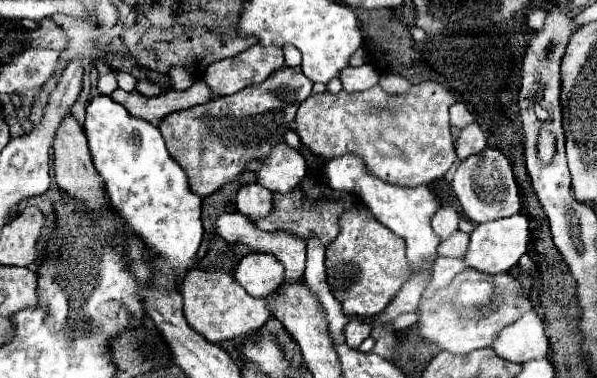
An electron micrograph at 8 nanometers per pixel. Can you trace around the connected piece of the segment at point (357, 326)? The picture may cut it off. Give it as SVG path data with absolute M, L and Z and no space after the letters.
M352 318L346 326L344 326L344 336L346 336L346 344L350 348L358 348L362 344L362 340L366 340L370 336L370 330L372 326L364 320L358 320L358 318Z

